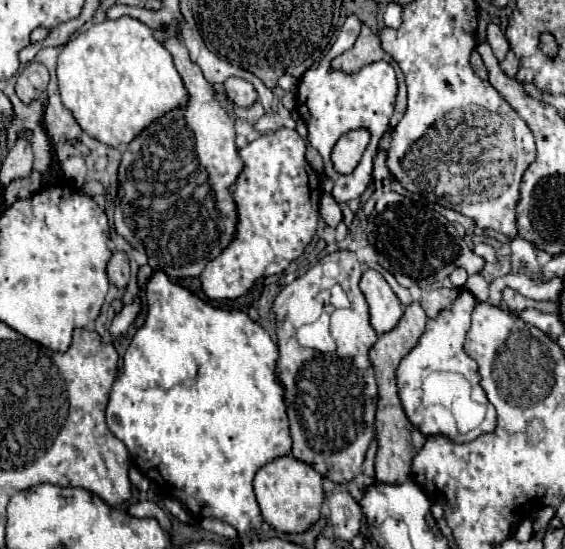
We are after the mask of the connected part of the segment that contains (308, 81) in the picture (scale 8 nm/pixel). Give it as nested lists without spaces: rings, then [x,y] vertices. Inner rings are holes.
[[[348,16],[342,30],[340,30],[338,40],[330,48],[330,52],[322,58],[320,66],[314,68],[314,70],[308,70],[300,78],[298,94],[296,94],[296,112],[306,122],[308,142],[320,152],[320,156],[324,160],[322,178],[330,178],[334,182],[332,196],[340,204],[362,196],[362,192],[370,184],[370,180],[372,180],[372,160],[378,152],[378,142],[380,142],[382,134],[388,130],[388,122],[390,122],[392,112],[394,112],[394,98],[396,98],[396,92],[398,92],[396,72],[388,62],[366,64],[354,74],[330,68],[330,64],[336,56],[340,56],[344,50],[350,50],[354,46],[358,34],[360,34],[360,20],[356,16]],[[360,128],[366,128],[370,132],[370,144],[368,144],[360,164],[356,166],[356,170],[352,174],[342,176],[342,174],[334,172],[332,162],[330,162],[330,152],[332,152],[332,148],[334,148],[334,144],[340,136],[344,136],[350,130],[360,130]]]

